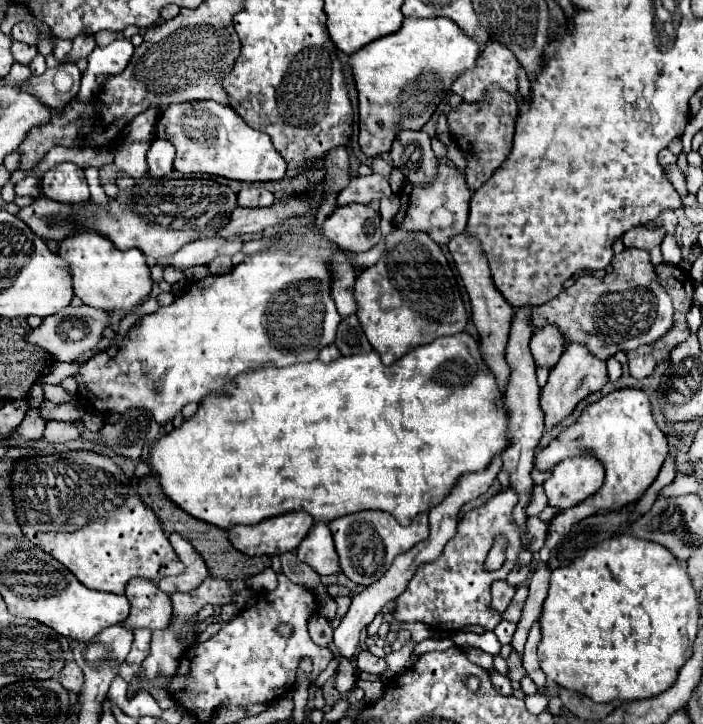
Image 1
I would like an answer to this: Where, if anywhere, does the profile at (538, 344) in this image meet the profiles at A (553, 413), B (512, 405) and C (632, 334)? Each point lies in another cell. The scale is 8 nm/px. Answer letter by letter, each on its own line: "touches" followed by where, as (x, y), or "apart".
A: touches (559, 359)
B: touches (530, 351)
C: touches (558, 331)

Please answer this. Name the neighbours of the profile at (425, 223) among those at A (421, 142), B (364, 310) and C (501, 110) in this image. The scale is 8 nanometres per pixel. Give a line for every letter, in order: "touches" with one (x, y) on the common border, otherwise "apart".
A: touches (424, 184)
B: touches (420, 231)
C: touches (466, 182)

